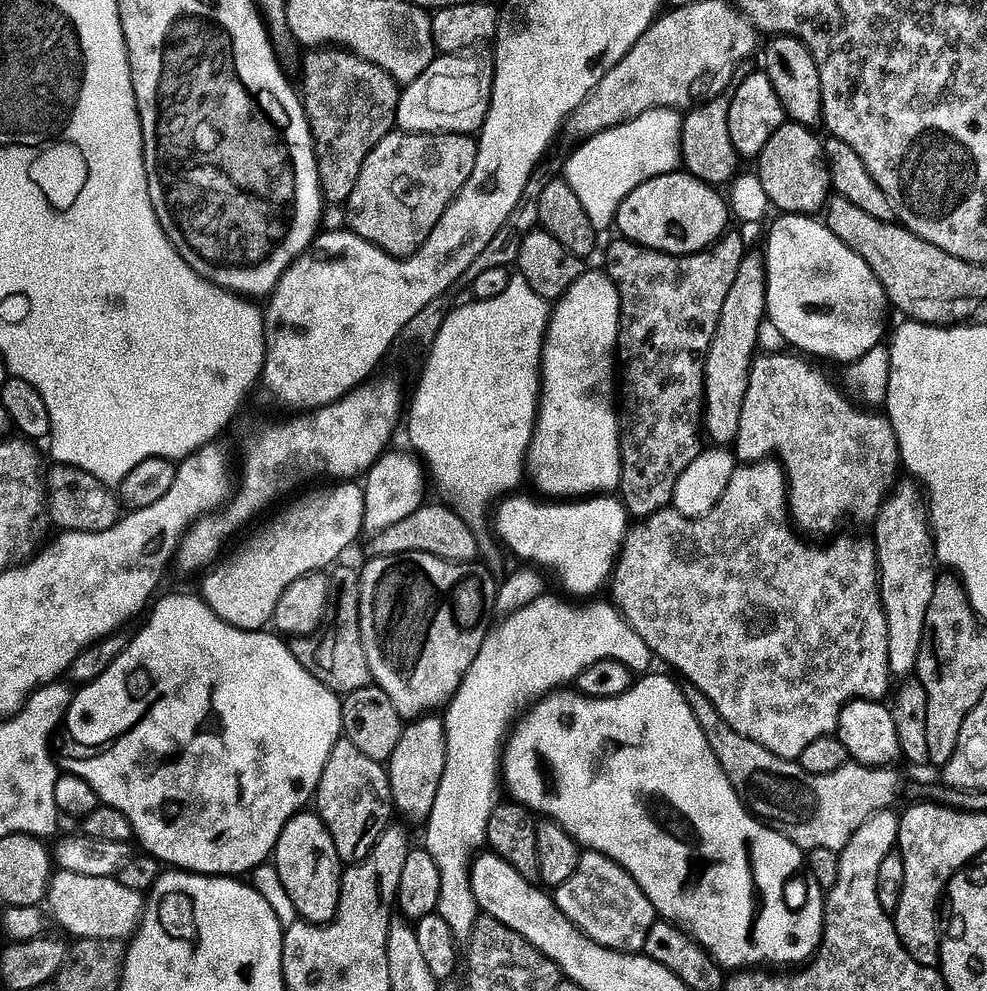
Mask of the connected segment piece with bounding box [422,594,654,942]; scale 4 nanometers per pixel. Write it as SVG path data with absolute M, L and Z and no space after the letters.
M543 594L534 603L505 617L501 621L499 632L496 628L491 629L478 652L478 657L471 663L470 670L463 676L459 690L449 701L444 712L447 762L434 808L424 824L426 834L422 844L440 870L441 890L437 915L446 920L458 942L466 942L472 936L474 922L480 915L472 888L471 861L474 853L480 850L478 848L487 843L490 818L498 805L496 780L498 784L502 749L509 735L512 720L525 707L526 710L531 703L573 683L582 672L600 661L620 661L634 674L647 673L654 663L649 647L613 603L606 604L596 600L587 603L590 604L588 606L576 607L570 604L571 601L565 601L550 594Z

